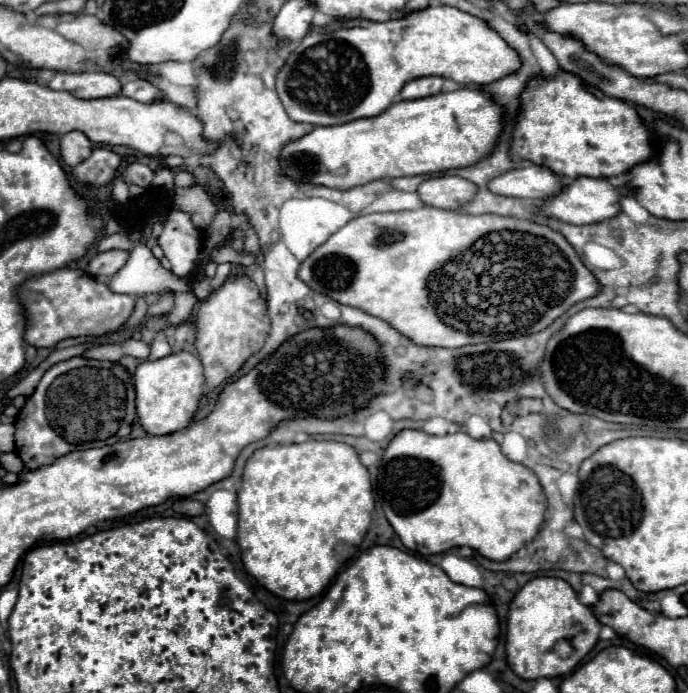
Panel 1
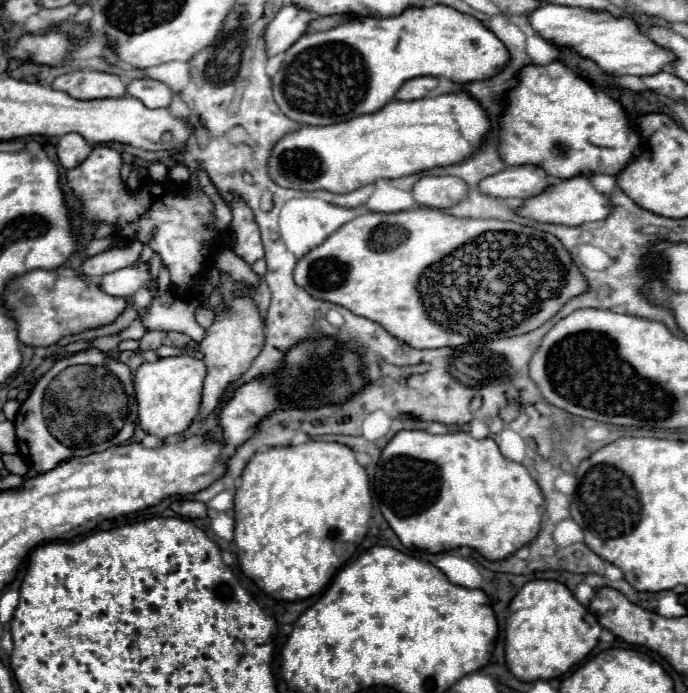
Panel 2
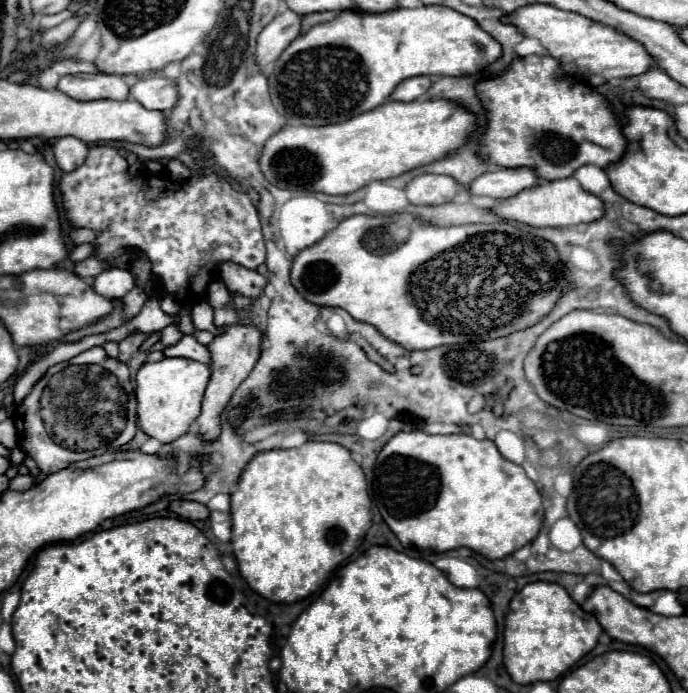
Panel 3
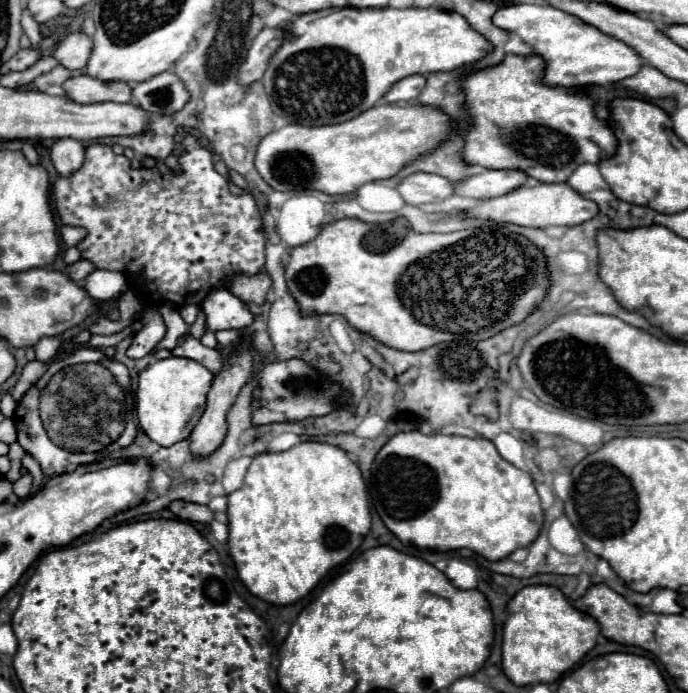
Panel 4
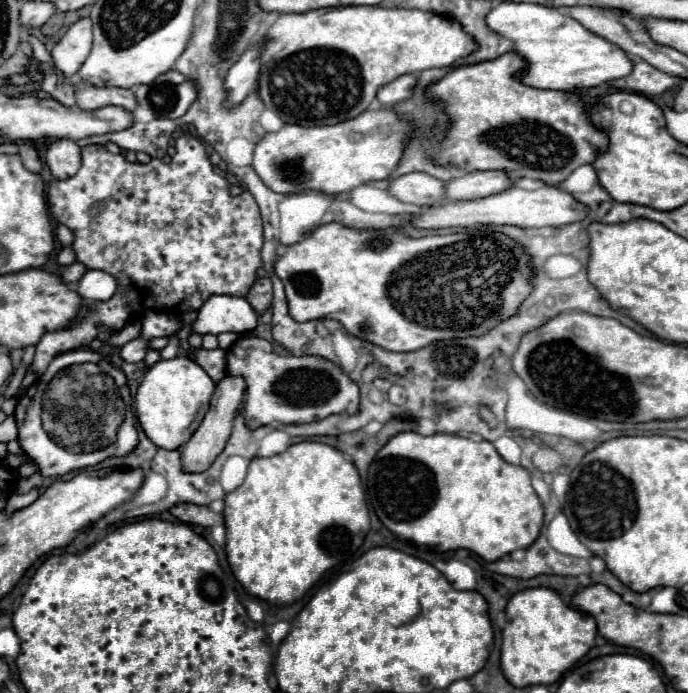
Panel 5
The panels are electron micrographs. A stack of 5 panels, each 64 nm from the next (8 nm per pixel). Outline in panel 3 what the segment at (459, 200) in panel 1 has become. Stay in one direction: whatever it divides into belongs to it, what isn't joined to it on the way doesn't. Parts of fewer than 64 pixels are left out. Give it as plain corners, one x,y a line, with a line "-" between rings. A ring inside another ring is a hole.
420,174
412,178
404,188
410,204
418,204
418,206
446,204
460,190
462,186
456,180
452,180
450,176
440,176
440,174

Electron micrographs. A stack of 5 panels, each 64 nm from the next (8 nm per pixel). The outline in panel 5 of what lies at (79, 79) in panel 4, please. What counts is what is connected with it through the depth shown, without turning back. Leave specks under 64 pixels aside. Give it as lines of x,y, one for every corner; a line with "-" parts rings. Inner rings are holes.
80,82
76,88
76,102
82,110
98,110
104,106
120,106
134,112
138,100
132,90
124,88
92,88
92,84

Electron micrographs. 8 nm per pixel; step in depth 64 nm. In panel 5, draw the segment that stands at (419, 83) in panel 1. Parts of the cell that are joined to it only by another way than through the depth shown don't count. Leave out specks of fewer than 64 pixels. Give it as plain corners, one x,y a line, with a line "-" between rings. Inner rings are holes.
404,74
404,76
398,76
396,80
384,84
378,88
378,94
376,98
386,106
394,106
406,98
410,98
412,94
412,86
416,84
416,74

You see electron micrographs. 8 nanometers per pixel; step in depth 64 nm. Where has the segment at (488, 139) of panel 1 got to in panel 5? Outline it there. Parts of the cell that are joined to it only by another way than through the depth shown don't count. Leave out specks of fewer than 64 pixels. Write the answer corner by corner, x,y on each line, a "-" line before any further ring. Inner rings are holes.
390,108
366,110
334,126
306,128
284,124
278,132
266,134
256,144
252,168
260,180
278,194
296,194
302,190
318,190
324,194
350,192
360,184
388,178
402,156
406,136
406,120
400,120

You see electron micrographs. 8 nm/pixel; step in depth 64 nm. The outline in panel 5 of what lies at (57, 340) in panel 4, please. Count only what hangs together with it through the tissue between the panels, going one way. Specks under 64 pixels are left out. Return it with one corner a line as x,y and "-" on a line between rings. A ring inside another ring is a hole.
180,136
176,140
176,152
168,164
158,158
152,158
148,164
130,164
122,154
110,154
102,146
86,146
82,148
80,170
68,180
52,180
46,196
54,220
68,226
74,234
72,248
76,252
76,262
84,264
86,270
102,270
114,276
118,290
110,300
92,304
90,312
80,322
46,332
40,338
34,362
28,366
16,398
20,398
22,392
46,372
56,354
88,344
88,340
98,336
102,326
112,332
120,332
126,322
132,320
132,312
136,310
194,312
200,310
200,306
214,294
246,296
256,282
256,270
262,266
260,248
264,240
256,200
248,190
234,196
230,182
214,172
204,144
192,136

